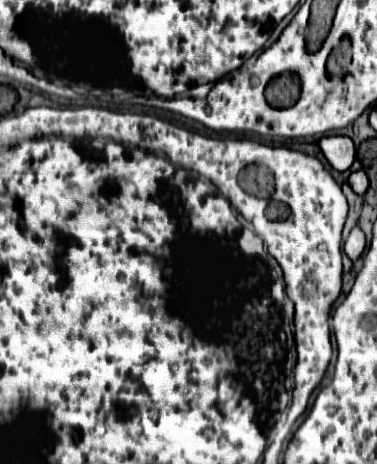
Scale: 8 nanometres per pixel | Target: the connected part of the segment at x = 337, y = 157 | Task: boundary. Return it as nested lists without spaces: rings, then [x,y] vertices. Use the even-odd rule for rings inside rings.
[[[323,136],[319,140],[319,146],[329,164],[339,172],[345,172],[355,160],[355,146],[349,136]]]

